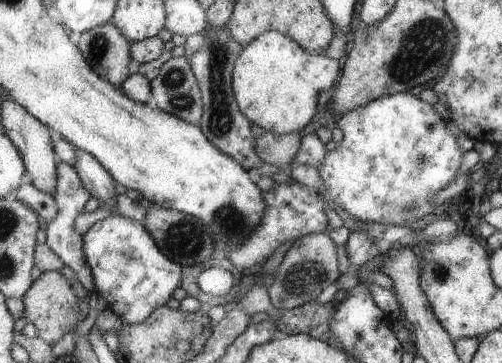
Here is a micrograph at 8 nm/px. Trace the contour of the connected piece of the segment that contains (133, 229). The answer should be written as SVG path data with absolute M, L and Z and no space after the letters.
M112 213L95 221L82 236L85 261L91 268L95 291L127 324L145 322L156 309L171 304L175 290L182 287L183 268L160 250L143 221Z

